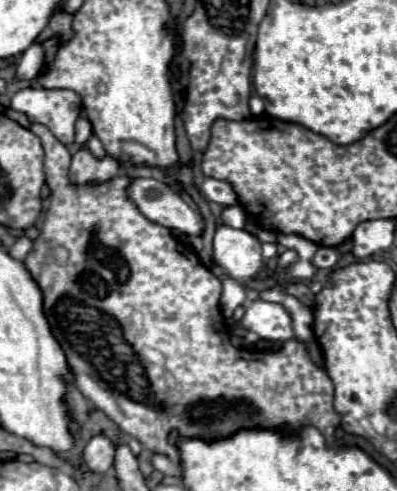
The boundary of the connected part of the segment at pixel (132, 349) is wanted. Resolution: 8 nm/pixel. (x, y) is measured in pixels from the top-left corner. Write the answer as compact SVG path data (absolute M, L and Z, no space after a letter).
M33 123L29 127L43 143L45 149L45 175L47 175L47 187L51 189L51 205L45 215L45 223L41 227L39 237L33 241L31 253L25 257L25 269L31 273L31 279L37 283L37 287L43 293L43 313L51 325L53 337L59 341L61 349L65 351L67 365L69 365L69 375L71 383L97 407L101 409L111 421L119 425L119 429L135 439L139 439L149 451L153 453L163 453L171 457L175 463L179 463L179 451L175 445L167 441L167 435L171 429L177 429L185 437L203 437L203 439L217 439L217 437L229 437L231 433L239 431L241 427L291 427L297 429L301 425L315 425L327 439L329 445L333 445L333 431L339 425L339 415L333 409L333 383L329 375L313 365L307 345L299 339L291 339L283 343L279 351L265 351L263 357L257 357L255 353L243 353L241 349L233 347L229 341L229 331L225 327L225 319L219 313L219 297L221 297L221 281L207 269L203 267L195 251L187 245L181 247L179 241L173 239L167 227L157 225L149 221L137 205L129 199L127 195L127 185L129 177L113 177L105 183L85 183L85 185L73 185L67 177L69 173L69 163L71 163L71 153L67 147L53 137L53 133L39 123Z

